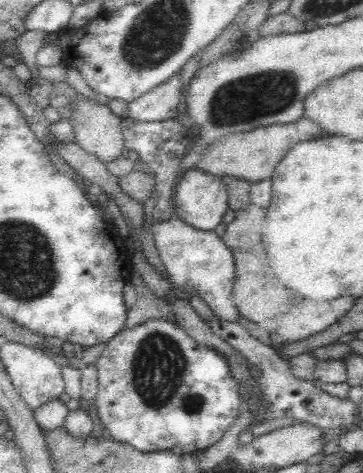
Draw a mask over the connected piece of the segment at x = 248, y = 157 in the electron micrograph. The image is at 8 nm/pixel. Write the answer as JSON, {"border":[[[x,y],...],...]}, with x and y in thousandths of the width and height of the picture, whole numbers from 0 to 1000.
{"border":[[[824,247],[807,260],[705,268],[683,279],[650,281],[595,298],[543,345],[540,353],[601,376],[631,370],[705,385],[752,374],[763,347],[813,304],[879,292],[893,273],[848,247]]]}

